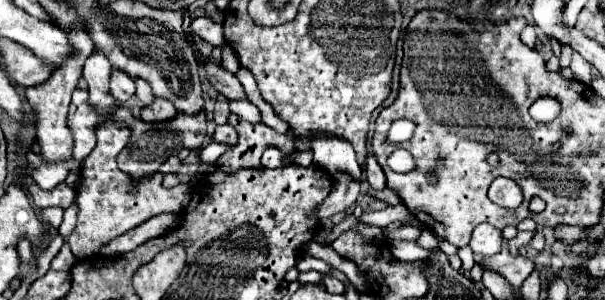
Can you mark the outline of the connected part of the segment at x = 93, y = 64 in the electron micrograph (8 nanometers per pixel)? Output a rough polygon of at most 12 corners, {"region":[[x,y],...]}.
{"region":[[100,50],[84,64],[90,104],[102,116],[116,108],[108,92],[112,64]]}

